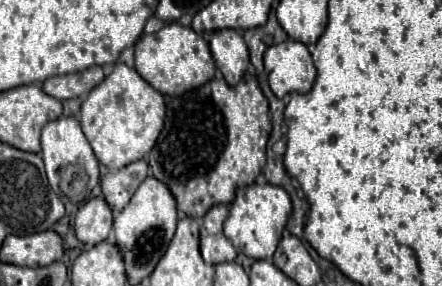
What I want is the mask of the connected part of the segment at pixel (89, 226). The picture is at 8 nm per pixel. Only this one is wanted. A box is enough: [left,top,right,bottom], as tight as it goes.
[74,196,112,246]

